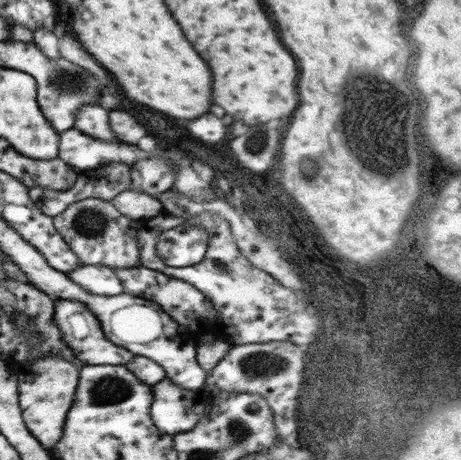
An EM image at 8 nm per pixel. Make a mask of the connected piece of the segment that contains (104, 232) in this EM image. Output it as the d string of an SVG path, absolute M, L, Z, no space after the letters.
M86 198L72 203L64 212L53 217L53 223L81 264L102 265L112 269L140 266L138 264L137 223L120 214L110 201Z

